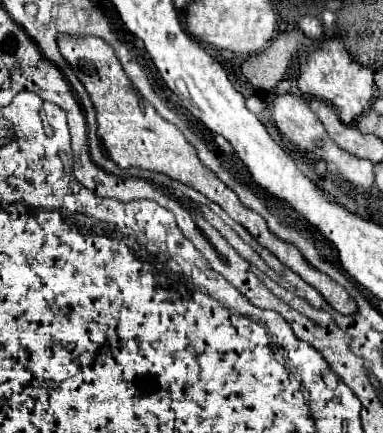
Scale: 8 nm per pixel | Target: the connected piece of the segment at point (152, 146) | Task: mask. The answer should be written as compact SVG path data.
M62 35L62 37L58 37L58 45L60 45L60 53L72 65L74 73L84 83L84 87L86 87L92 103L94 103L96 117L98 117L98 135L100 135L100 139L102 139L102 143L104 143L104 147L108 151L108 157L118 167L138 167L138 169L158 171L158 173L168 175L170 179L176 179L176 181L184 183L184 185L200 191L208 199L216 201L234 221L244 225L250 231L250 235L262 247L266 247L270 253L274 253L288 269L292 269L306 283L310 283L326 299L326 303L330 303L336 311L340 311L344 315L354 315L354 311L358 311L354 299L350 299L350 295L338 283L334 283L334 279L330 279L326 273L312 267L304 259L304 255L300 255L298 247L278 239L268 229L262 215L258 215L256 211L242 205L238 195L234 195L234 191L230 187L226 187L198 159L198 153L186 141L182 131L174 123L162 119L156 113L156 109L146 99L142 99L142 95L136 93L134 85L130 83L128 75L124 73L118 57L116 57L114 49L104 39L100 39L100 37L68 37L68 35Z

